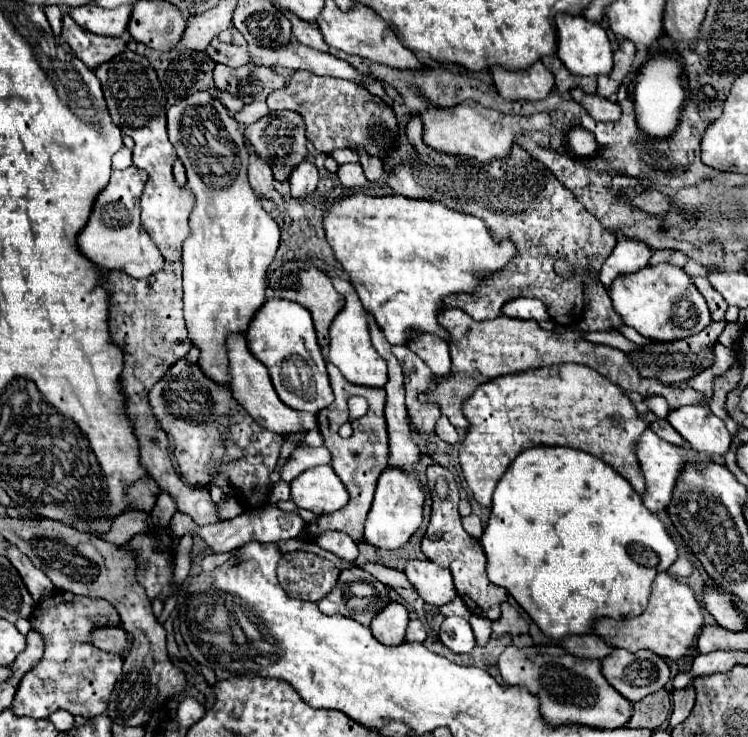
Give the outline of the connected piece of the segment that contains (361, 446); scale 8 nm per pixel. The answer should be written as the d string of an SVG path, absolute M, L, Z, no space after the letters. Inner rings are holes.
M328 363L328 375L330 375L330 383L332 383L332 389L334 389L334 403L330 407L326 407L324 411L318 413L318 423L320 423L320 433L326 441L326 449L332 453L332 469L336 471L336 475L340 477L342 483L346 483L346 491L350 495L350 501L330 513L330 515L322 515L314 521L314 525L318 527L318 535L322 535L324 531L342 531L346 535L350 535L354 539L354 543L364 543L364 521L366 521L366 515L370 511L370 505L372 505L372 497L374 497L374 489L376 489L376 481L378 481L378 475L388 467L388 431L386 431L386 419L384 419L384 403L386 403L386 391L384 389L370 389L370 387L360 387L360 385L352 385L348 383L342 373L332 365ZM352 395L362 395L368 399L368 413L360 419L352 419L348 415L348 397ZM344 423L350 423L354 433L350 439L342 439L338 435L338 429L344 425Z

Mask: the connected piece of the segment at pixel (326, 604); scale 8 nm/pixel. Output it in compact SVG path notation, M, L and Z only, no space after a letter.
M350 567L350 569L342 569L340 571L340 579L336 583L336 587L324 597L318 601L318 609L326 615L344 615L344 617L352 617L354 621L362 623L362 625L370 625L372 617L386 605L392 601L392 595L390 595L390 587L386 587L384 583L380 583L374 575L370 575L368 571L364 569L358 569L358 567Z

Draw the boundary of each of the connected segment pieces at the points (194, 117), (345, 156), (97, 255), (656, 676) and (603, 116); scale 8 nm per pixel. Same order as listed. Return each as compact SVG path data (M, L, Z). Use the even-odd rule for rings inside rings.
M194 93L190 99L180 101L178 105L168 109L168 137L170 143L174 145L178 159L184 163L186 167L186 175L188 175L188 189L196 195L196 207L190 215L190 227L192 227L192 237L188 237L184 241L184 251L182 251L182 261L184 261L184 319L186 319L186 329L188 329L188 339L192 343L192 347L200 349L200 359L198 365L202 369L202 373L206 373L208 379L212 379L214 383L220 383L222 387L230 387L230 371L228 371L228 351L226 351L226 339L230 335L244 335L250 321L254 319L254 315L258 313L258 309L264 305L266 301L266 271L270 267L270 263L274 261L276 249L278 249L278 241L280 241L280 229L278 223L262 209L262 205L258 203L250 183L248 183L248 151L246 151L246 143L244 143L244 129L242 125L236 123L234 117L228 115L228 109L216 99L210 97L208 93Z
M349 148L334 150L330 152L329 155L332 156L339 165L359 162L358 154Z
M134 165L124 171L112 171L108 187L98 195L94 203L94 211L88 219L88 225L78 235L80 251L104 271L118 269L126 271L136 279L146 279L148 275L154 275L154 271L162 269L164 257L160 255L158 247L154 245L140 221L140 197L146 181L146 171Z
M614 649L602 659L602 675L630 701L644 699L646 695L664 689L670 681L666 661L650 651L630 653L626 649Z
M574 89L572 91L572 99L576 103L580 103L582 107L586 107L586 111L596 119L596 121L616 121L620 115L622 115L622 109L618 103L612 103L610 99L606 97L600 97L600 95L588 95L580 89Z

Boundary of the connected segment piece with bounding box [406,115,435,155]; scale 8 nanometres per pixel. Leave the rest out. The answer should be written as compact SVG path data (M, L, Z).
M414 115L411 117L410 123L406 125L406 134L410 143L416 148L419 154L430 155L435 153L435 150L426 146L421 139L422 137L422 121L419 116Z

